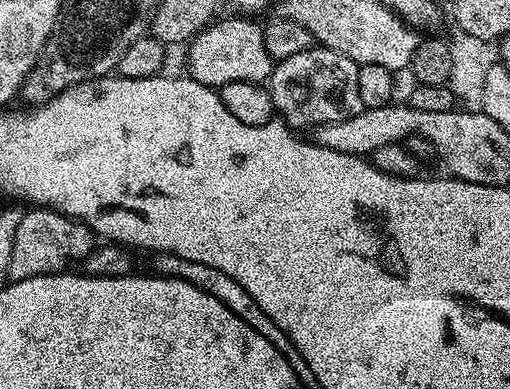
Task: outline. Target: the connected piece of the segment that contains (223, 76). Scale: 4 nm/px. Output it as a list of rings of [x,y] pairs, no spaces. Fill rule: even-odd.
[[[254,18],[222,19],[215,19],[214,23],[189,41],[185,51],[190,79],[215,90],[222,89],[228,82],[260,84],[269,81],[272,61],[264,46],[263,25],[257,24]]]

